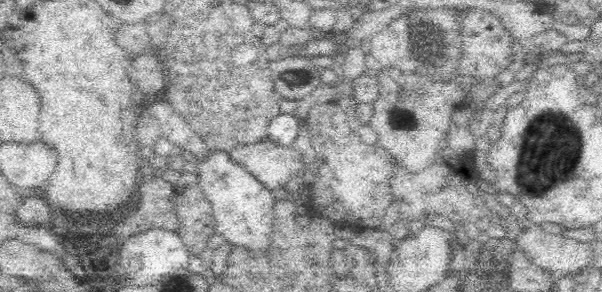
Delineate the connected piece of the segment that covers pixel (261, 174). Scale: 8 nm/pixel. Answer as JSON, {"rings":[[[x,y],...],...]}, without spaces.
{"rings":[[[272,141],[238,145],[228,156],[234,163],[244,165],[268,189],[284,187],[302,169],[302,157],[294,149]]]}

